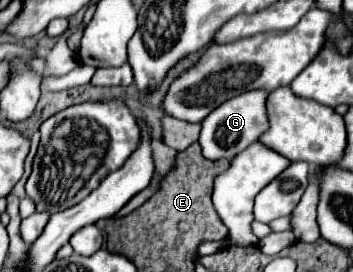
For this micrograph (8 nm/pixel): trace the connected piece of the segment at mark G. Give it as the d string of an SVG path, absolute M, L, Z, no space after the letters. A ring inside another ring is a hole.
M253 89L247 93L241 93L239 97L233 97L219 105L211 115L207 115L201 123L201 135L199 135L199 145L203 157L215 161L215 159L233 159L237 153L241 153L247 145L259 139L263 131L269 129L269 117L267 117L267 101L269 91L265 89Z

